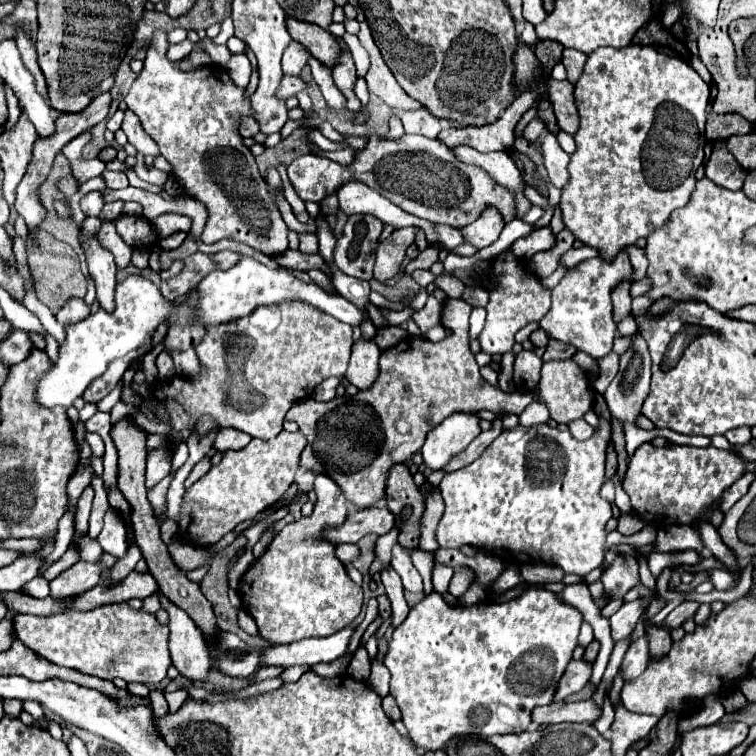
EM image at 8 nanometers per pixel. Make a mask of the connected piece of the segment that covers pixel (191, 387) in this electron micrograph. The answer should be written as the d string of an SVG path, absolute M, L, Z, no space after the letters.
M270 305L260 306L251 315L243 317L241 321L233 321L233 325L217 325L217 329L207 329L207 335L205 339L197 345L197 357L201 361L201 375L199 375L199 381L189 381L189 379L183 379L183 377L173 377L169 383L159 383L157 385L157 391L153 393L159 401L163 401L165 409L169 411L171 415L171 427L173 427L173 433L171 435L149 435L147 437L147 449L153 449L153 447L159 447L161 443L173 443L169 445L169 449L175 449L175 445L179 443L179 439L187 439L193 429L195 429L195 423L201 415L213 415L221 427L235 427L239 431L245 431L249 433L251 437L257 437L257 439L273 439L281 429L283 429L283 417L287 413L287 409L295 403L295 401L301 401L301 399L307 399L309 397L309 391L313 391L321 381L325 381L327 377L343 377L345 371L347 371L347 365L349 365L349 357L351 357L351 345L353 345L353 329L349 325L345 325L343 321L337 321L335 317L329 317L327 313L321 313L319 309L313 309L311 305Z

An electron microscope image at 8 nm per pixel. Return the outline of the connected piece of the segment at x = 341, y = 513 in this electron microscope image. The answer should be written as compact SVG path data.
M317 475L315 493L317 501L313 505L313 513L307 517L303 515L301 519L287 523L281 531L277 531L267 551L251 563L237 587L237 593L243 601L243 609L257 621L261 637L275 645L287 645L307 637L329 637L347 627L361 613L363 591L351 581L345 571L345 565L335 557L335 543L323 537L327 529L335 529L345 523L345 517L349 515L347 499L341 489L337 489L337 485L333 485L333 481L329 481L329 477L325 475Z

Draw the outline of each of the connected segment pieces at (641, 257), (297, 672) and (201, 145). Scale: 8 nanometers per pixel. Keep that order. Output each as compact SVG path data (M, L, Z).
M629 245L629 247L625 247L623 251L629 255L631 265L633 265L635 273L637 273L637 279L635 279L635 281L643 279L643 277L645 277L645 271L647 271L647 257L645 257L645 249L635 247L635 245Z
M297 665L297 667L293 667L293 669L285 669L285 671L279 675L279 679L283 681L283 685L285 685L285 683L295 683L303 673L305 673L305 665Z
M155 31L145 67L125 97L127 107L141 119L143 129L159 145L159 153L171 163L173 175L183 183L183 193L207 207L209 219L201 235L203 243L233 239L265 255L281 253L287 247L289 227L239 133L241 117L253 117L247 89L237 87L227 69L219 65L193 71L175 69L165 57L167 45L167 33Z

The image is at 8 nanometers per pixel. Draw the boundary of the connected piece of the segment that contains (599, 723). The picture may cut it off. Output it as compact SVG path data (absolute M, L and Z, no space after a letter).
M605 696L601 717L594 722L594 727L599 733L606 735L610 731L615 716L614 708L608 696Z

